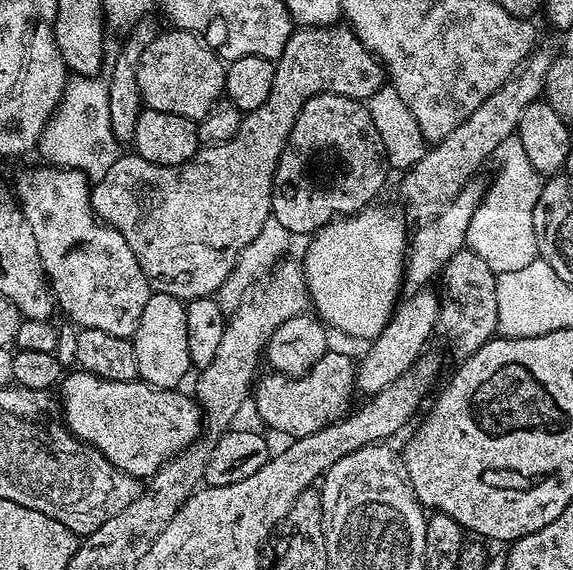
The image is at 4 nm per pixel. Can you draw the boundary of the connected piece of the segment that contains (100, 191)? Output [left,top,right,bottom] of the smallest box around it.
[92,22,387,302]

